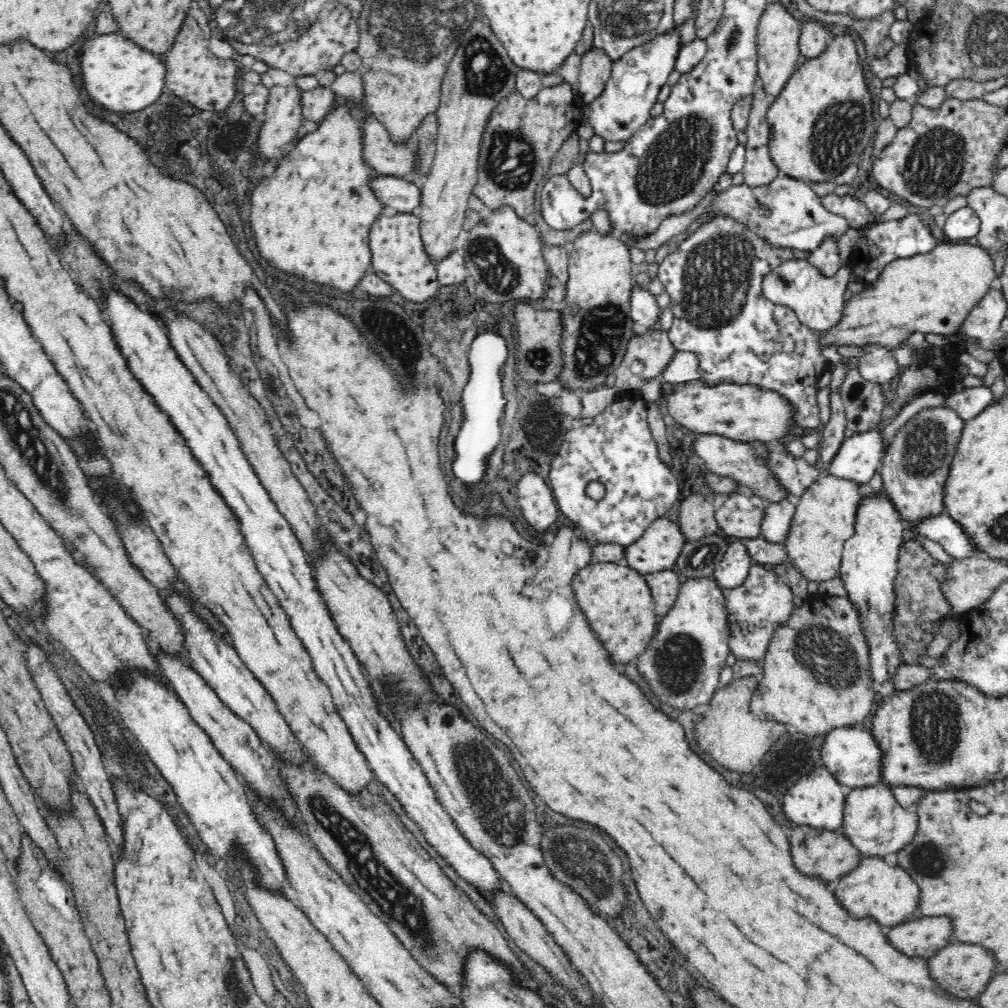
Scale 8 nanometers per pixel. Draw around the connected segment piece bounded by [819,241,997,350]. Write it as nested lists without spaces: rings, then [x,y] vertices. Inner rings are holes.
[[[938,241],[934,250],[926,254],[890,261],[882,269],[882,276],[872,286],[866,285],[860,294],[854,294],[850,300],[846,301],[842,320],[834,328],[819,333],[820,347],[823,350],[831,344],[837,345],[837,348],[840,345],[877,344],[893,350],[902,346],[915,332],[952,335],[962,324],[962,320],[966,320],[968,312],[974,308],[974,305],[978,304],[978,301],[989,292],[989,286],[996,277],[994,259],[990,251],[982,249],[982,246],[967,242],[952,244]]]

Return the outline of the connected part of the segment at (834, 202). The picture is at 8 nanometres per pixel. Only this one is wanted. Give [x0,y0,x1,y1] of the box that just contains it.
[821,193,874,229]

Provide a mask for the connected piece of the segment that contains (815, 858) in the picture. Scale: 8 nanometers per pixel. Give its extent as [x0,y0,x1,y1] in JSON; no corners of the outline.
[789,825,862,882]

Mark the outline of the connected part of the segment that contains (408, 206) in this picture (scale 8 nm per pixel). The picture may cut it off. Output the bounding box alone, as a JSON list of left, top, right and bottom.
[370,175,420,213]

